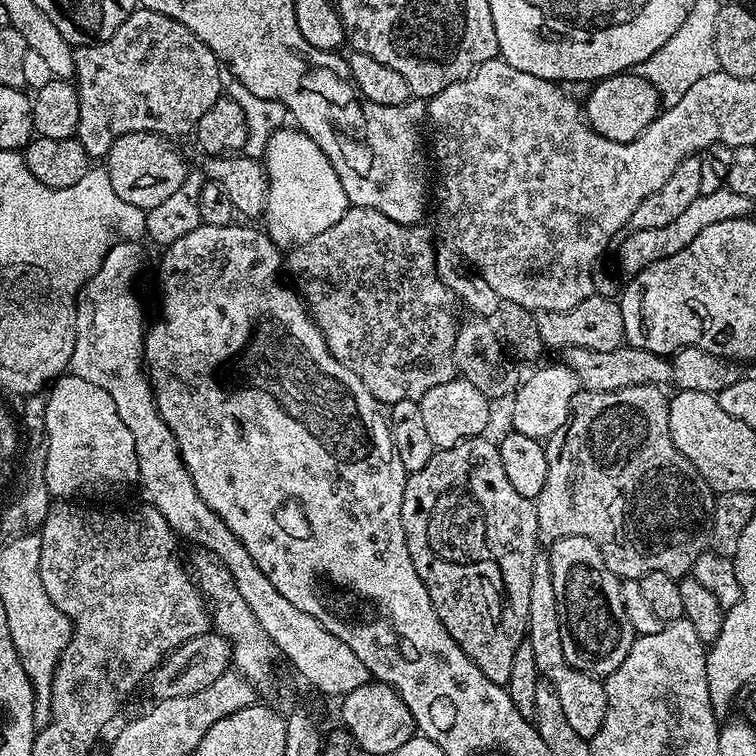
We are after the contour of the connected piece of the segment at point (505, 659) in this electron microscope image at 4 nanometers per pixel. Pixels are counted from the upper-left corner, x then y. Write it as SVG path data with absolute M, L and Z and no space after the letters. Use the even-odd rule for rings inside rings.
M472 436L469 440L458 442L449 448L437 448L426 466L422 470L411 473L406 482L406 490L402 498L402 526L404 527L404 537L406 546L410 550L410 558L414 562L414 570L418 570L418 578L426 586L430 594L430 602L438 614L438 618L446 626L446 630L454 638L458 647L469 656L490 678L490 682L507 685L510 678L510 665L514 663L514 652L518 650L520 644L525 643L528 634L528 611L530 610L530 578L534 570L534 562L538 555L536 547L542 544L540 527L538 526L538 514L533 501L522 498L518 490L514 490L510 478L506 478L506 470L502 466L499 447L495 443L491 444L484 436ZM512 528L516 528L516 546L514 546L514 556L512 556Z

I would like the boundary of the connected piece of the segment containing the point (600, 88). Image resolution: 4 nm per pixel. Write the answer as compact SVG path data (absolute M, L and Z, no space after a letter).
M621 72L618 76L607 76L604 80L595 81L591 88L592 93L586 103L586 119L594 131L602 134L602 138L610 138L614 142L630 142L638 138L662 111L659 93L641 74Z

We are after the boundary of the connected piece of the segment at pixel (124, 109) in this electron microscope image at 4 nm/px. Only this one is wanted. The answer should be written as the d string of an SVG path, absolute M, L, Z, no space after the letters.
M137 7L135 12L131 12L128 15L126 22L122 22L122 26L118 26L118 30L109 40L103 40L100 44L86 44L77 47L75 52L76 78L74 77L74 85L81 108L81 116L78 118L75 139L80 141L80 145L87 150L89 157L92 158L96 158L96 156L100 156L100 158L107 157L110 146L122 134L154 132L165 138L176 138L172 136L184 136L187 132L188 135L195 133L198 126L198 118L202 118L202 114L206 114L206 110L210 110L210 106L214 106L214 102L219 100L222 95L222 89L220 89L222 65L216 59L216 55L210 50L210 46L206 46L201 42L189 28L182 26L182 22L178 22L166 14L158 14L149 8Z

